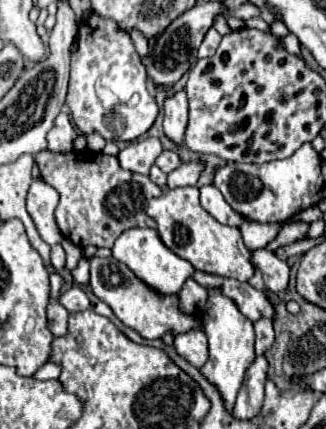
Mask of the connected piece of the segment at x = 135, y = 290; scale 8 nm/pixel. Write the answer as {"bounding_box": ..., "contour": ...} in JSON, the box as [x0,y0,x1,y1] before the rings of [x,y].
{"bounding_box":[89,257,201,339],"contour":[[[91,257],[91,277],[89,277],[89,289],[93,295],[97,295],[103,303],[107,303],[113,313],[123,321],[123,325],[133,327],[139,331],[145,339],[157,339],[163,337],[165,331],[173,331],[175,335],[185,333],[193,327],[201,327],[201,319],[195,315],[183,315],[177,307],[177,297],[161,297],[155,291],[151,291],[145,283],[141,283],[127,265],[119,263],[115,257]]]}

